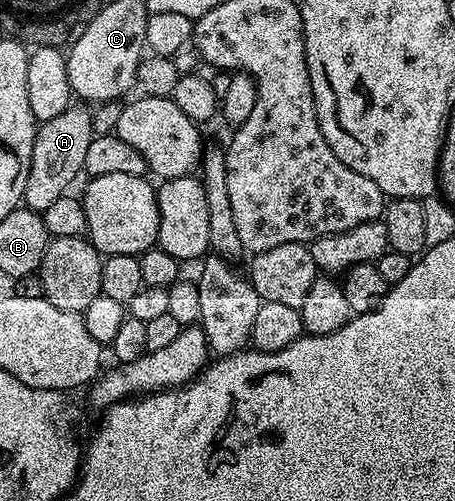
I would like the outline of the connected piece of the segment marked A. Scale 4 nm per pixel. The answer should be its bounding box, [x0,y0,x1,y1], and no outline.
[24,114,93,213]

